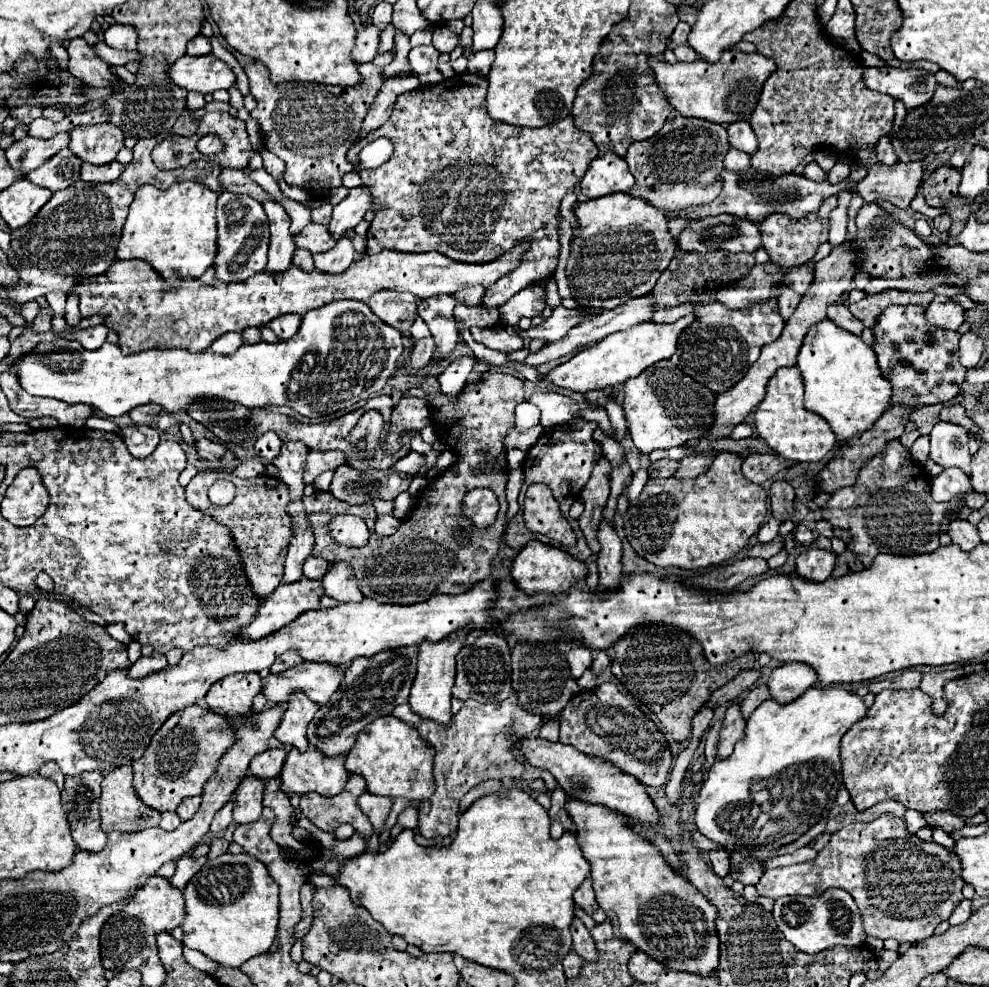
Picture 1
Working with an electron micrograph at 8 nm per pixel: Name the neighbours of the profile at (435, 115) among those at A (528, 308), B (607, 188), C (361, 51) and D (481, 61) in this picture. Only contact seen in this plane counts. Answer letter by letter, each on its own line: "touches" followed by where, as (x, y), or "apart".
A: touches (513, 295)
B: touches (587, 168)
C: apart
D: touches (477, 73)

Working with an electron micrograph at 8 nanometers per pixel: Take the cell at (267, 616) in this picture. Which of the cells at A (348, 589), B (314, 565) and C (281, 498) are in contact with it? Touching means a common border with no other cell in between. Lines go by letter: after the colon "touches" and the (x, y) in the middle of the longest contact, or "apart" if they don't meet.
A: touches (323, 587)
B: touches (311, 578)
C: touches (274, 590)

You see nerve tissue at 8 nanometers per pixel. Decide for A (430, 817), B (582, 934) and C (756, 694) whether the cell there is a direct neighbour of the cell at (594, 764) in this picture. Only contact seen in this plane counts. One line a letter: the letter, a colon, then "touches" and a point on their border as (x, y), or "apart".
A: touches (518, 738)
B: apart
C: apart

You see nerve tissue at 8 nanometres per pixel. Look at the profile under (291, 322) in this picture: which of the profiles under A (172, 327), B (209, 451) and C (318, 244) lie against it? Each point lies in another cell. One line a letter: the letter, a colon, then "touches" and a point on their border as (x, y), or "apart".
A: touches (284, 314)
B: apart
C: apart

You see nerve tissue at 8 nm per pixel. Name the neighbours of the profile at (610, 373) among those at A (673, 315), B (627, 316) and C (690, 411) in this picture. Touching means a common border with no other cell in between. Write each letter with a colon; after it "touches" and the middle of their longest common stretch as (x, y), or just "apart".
A: touches (668, 323)
B: touches (613, 333)
C: touches (644, 370)

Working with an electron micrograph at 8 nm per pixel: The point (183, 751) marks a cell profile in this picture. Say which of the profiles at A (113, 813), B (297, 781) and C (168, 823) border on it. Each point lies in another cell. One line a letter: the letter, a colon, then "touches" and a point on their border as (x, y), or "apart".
A: touches (137, 794)
B: apart
C: touches (168, 810)

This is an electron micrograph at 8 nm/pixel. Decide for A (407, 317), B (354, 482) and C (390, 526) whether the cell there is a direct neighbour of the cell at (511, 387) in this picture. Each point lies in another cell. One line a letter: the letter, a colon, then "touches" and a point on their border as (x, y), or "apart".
A: apart
B: touches (341, 500)
C: touches (385, 535)

